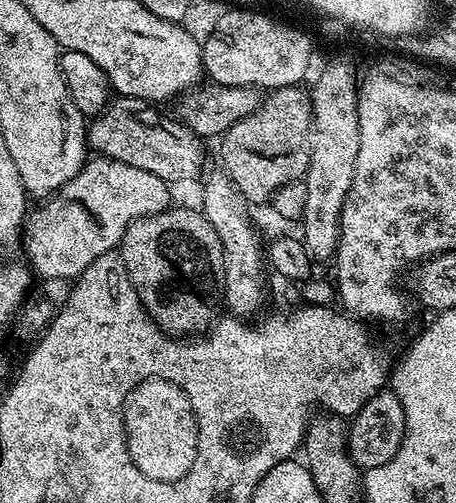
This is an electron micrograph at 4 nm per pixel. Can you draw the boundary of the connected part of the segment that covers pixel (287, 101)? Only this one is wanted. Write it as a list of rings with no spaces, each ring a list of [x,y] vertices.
[[[301,86],[272,89],[272,91],[270,91],[268,95],[262,99],[259,110],[255,110],[255,114],[251,114],[247,118],[243,118],[239,122],[235,122],[233,126],[225,131],[224,136],[220,137],[219,144],[221,144],[221,160],[225,163],[225,165],[223,165],[223,171],[225,175],[231,178],[233,185],[241,191],[241,195],[245,197],[246,201],[248,201],[250,205],[261,204],[264,200],[265,203],[272,201],[273,195],[280,188],[287,186],[288,184],[298,183],[298,181],[304,177],[307,166],[311,162],[311,142],[313,141],[313,98],[306,89],[305,92],[303,89],[304,87]]]

